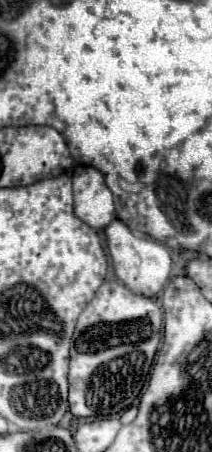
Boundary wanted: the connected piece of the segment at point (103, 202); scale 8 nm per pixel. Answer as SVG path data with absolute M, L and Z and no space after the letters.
M78 166L72 174L74 182L74 212L88 226L102 230L114 216L112 192L108 190L100 170L92 166Z

